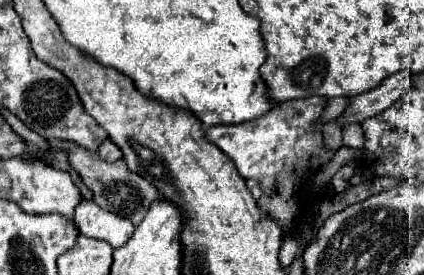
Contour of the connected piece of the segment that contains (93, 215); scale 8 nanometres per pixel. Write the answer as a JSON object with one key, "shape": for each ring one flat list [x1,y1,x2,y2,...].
{"shape":[[83,200,83,204,79,204,75,212,75,224,83,236,105,240,113,248,121,248,135,230,131,220,115,216,89,200]]}

